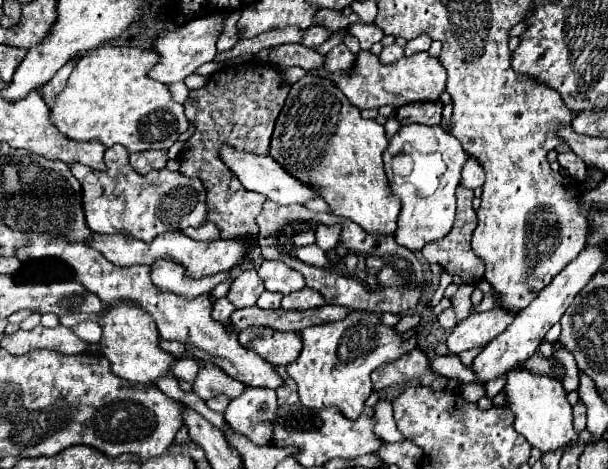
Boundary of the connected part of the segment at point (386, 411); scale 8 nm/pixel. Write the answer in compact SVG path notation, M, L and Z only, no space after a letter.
M379 398L379 402L373 406L373 410L375 410L375 426L373 426L375 436L381 438L383 444L403 442L403 434L395 426L391 400L389 398Z

